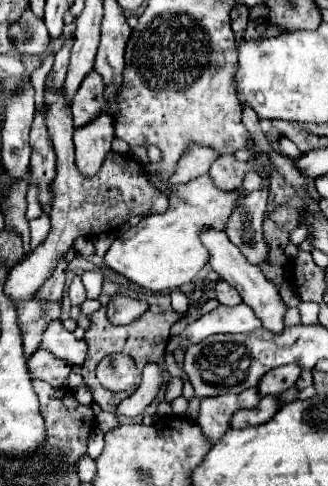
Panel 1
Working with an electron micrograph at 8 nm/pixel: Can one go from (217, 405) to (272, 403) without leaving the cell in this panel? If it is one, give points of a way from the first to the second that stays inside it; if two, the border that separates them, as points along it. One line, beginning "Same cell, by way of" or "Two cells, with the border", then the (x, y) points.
Two cells, with the border (230, 429), (230, 420), (234, 412), (241, 409), (256, 408), (261, 397)

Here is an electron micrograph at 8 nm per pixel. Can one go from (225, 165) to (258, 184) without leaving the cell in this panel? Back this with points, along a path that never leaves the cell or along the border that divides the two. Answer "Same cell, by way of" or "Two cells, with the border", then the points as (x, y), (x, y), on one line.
Two cells, with the border (242, 189), (244, 178), (246, 177), (246, 174), (248, 172), (254, 171), (259, 174), (264, 174)

